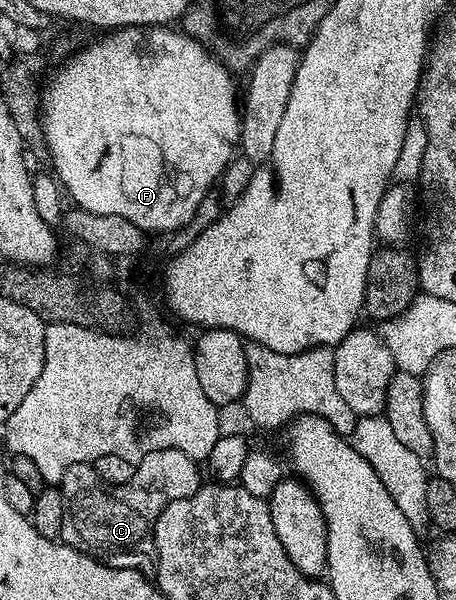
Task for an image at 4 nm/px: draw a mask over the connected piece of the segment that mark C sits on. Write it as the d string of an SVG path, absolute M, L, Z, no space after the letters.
M159 447L156 451L149 451L139 460L135 473L131 481L127 481L127 485L109 487L97 476L92 463L71 465L71 469L63 473L59 484L63 497L63 529L60 542L90 555L92 559L98 559L109 567L131 569L140 571L146 577L152 576L157 569L157 550L153 540L155 521L168 503L183 497L191 497L203 486L201 471L197 467L200 467L198 460L187 457L187 453L174 447Z

